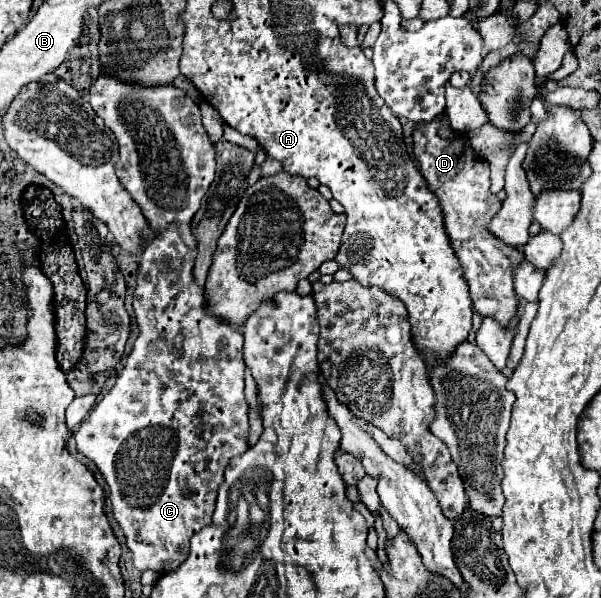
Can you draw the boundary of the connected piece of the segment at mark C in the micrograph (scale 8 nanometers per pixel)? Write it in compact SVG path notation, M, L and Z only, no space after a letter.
M100 74L92 86L90 104L116 134L120 148L116 176L142 208L156 238L144 244L138 262L134 314L140 334L124 366L118 370L114 388L92 408L74 434L74 440L78 452L96 464L110 488L112 514L126 536L126 548L132 552L134 566L138 570L152 568L164 574L182 564L192 534L210 522L216 492L224 482L224 468L228 462L248 450L248 402L244 396L242 360L244 338L238 328L202 310L204 288L192 278L198 250L190 232L190 220L198 212L214 180L216 150L200 122L198 104L186 96L184 90L174 86L142 88Z

